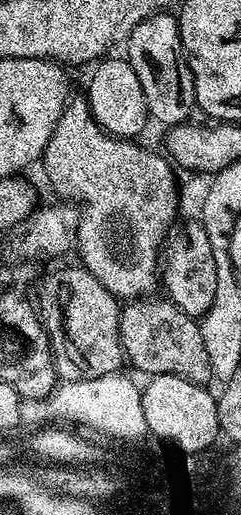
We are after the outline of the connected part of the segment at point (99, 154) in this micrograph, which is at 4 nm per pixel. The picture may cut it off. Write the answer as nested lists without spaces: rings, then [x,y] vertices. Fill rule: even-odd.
[[[77,98],[70,99],[69,103],[65,105],[63,114],[59,118],[59,122],[55,126],[55,130],[51,134],[51,138],[45,147],[43,165],[45,164],[45,176],[49,179],[50,186],[61,195],[58,197],[60,197],[62,201],[72,202],[74,205],[80,206],[83,209],[77,222],[77,242],[75,245],[76,255],[81,255],[80,263],[91,274],[95,274],[95,278],[99,278],[99,282],[103,282],[103,286],[112,296],[118,297],[125,302],[148,297],[150,293],[152,293],[149,291],[155,286],[158,287],[159,261],[163,256],[165,238],[169,235],[171,229],[174,227],[175,221],[178,219],[178,217],[176,218],[177,184],[173,181],[173,172],[175,173],[175,168],[160,151],[158,152],[159,153],[148,152],[147,149],[140,148],[137,142],[134,142],[132,139],[122,138],[120,136],[110,136],[109,133],[104,132],[99,126],[99,122],[95,122],[95,118],[89,109],[89,101],[85,98],[81,98],[81,100],[77,100]]]

